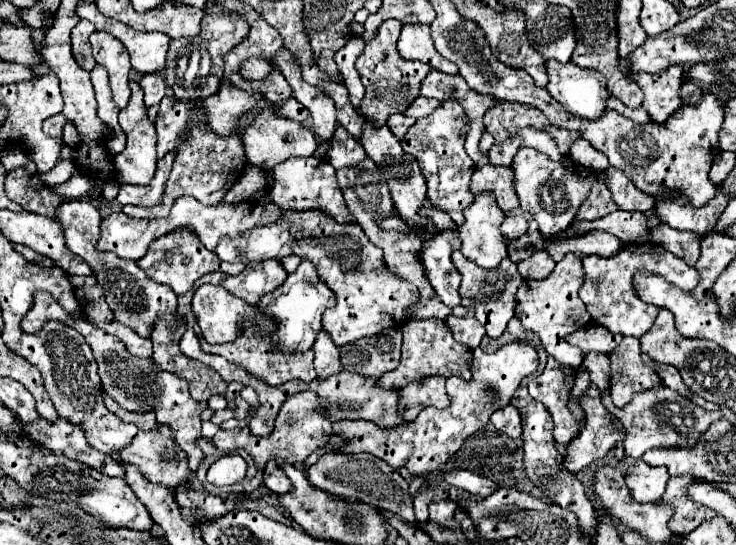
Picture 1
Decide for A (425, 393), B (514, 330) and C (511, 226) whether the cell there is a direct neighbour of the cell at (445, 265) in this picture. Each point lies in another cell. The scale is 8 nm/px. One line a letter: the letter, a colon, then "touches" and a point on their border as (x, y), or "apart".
A: apart
B: apart
C: apart

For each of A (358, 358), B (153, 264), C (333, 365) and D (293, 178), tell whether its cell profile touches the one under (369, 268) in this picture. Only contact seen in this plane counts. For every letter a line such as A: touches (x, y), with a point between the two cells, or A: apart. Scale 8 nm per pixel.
A: touches (369, 335)
B: touches (227, 261)
C: touches (330, 337)
D: touches (323, 212)

